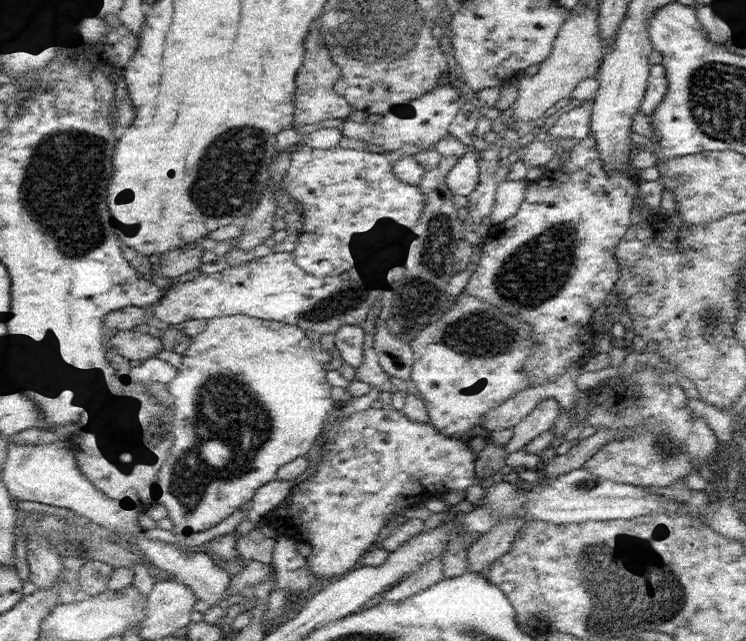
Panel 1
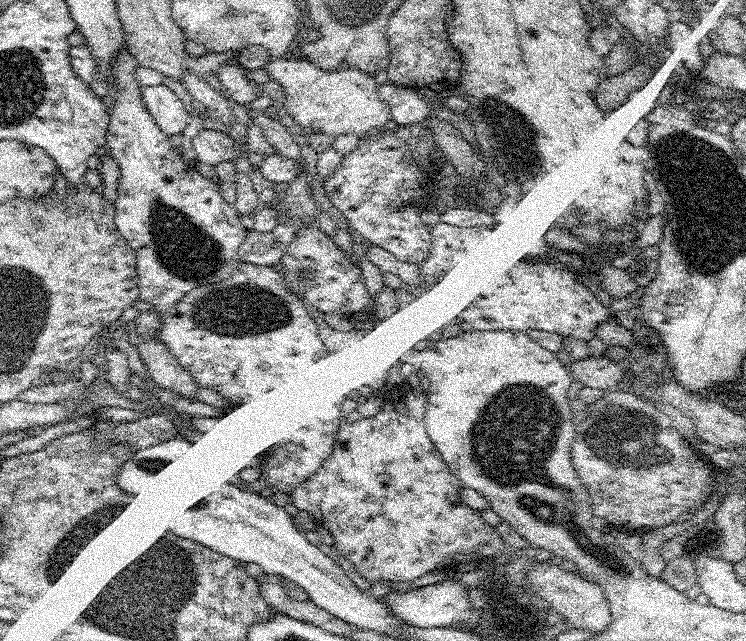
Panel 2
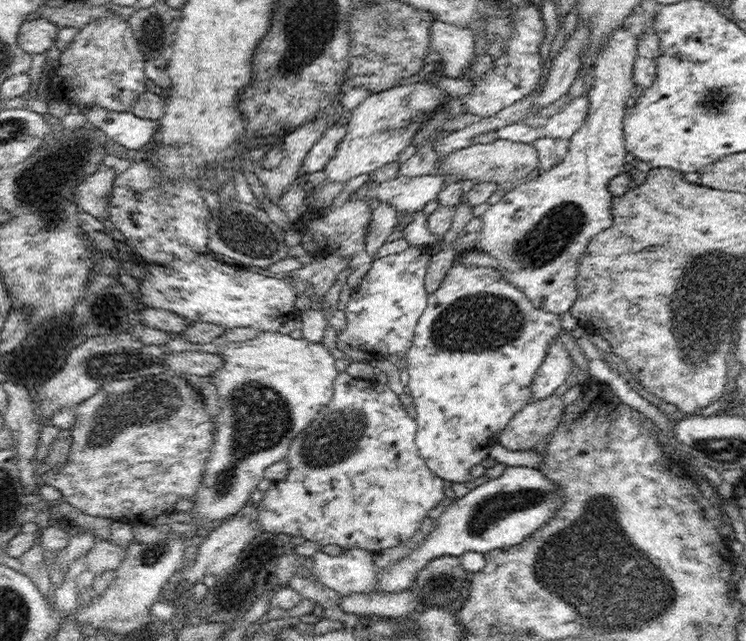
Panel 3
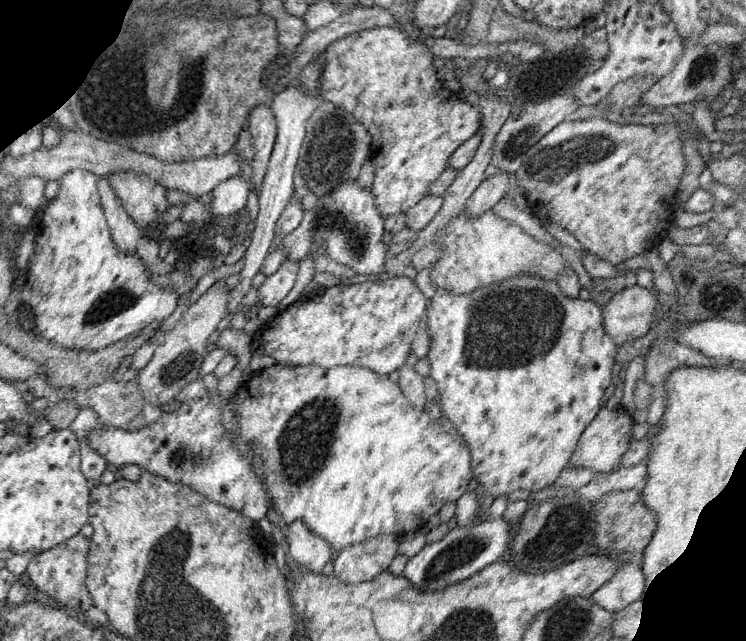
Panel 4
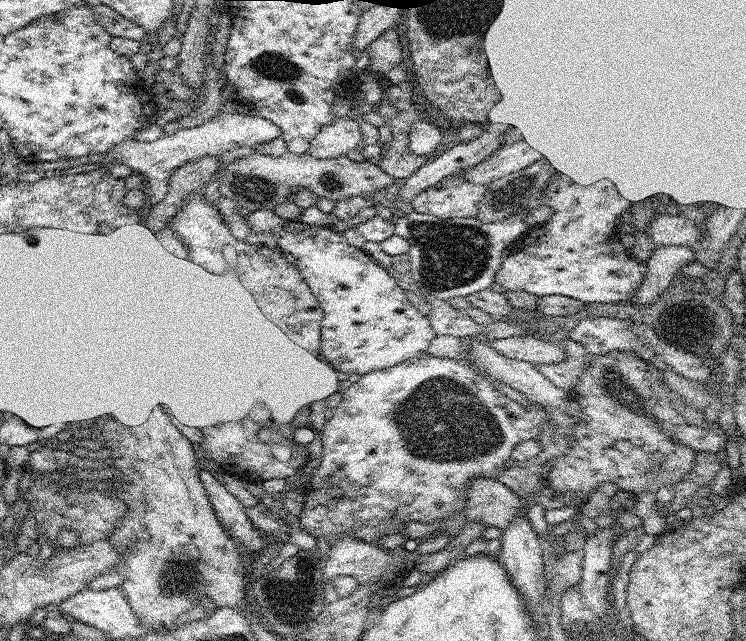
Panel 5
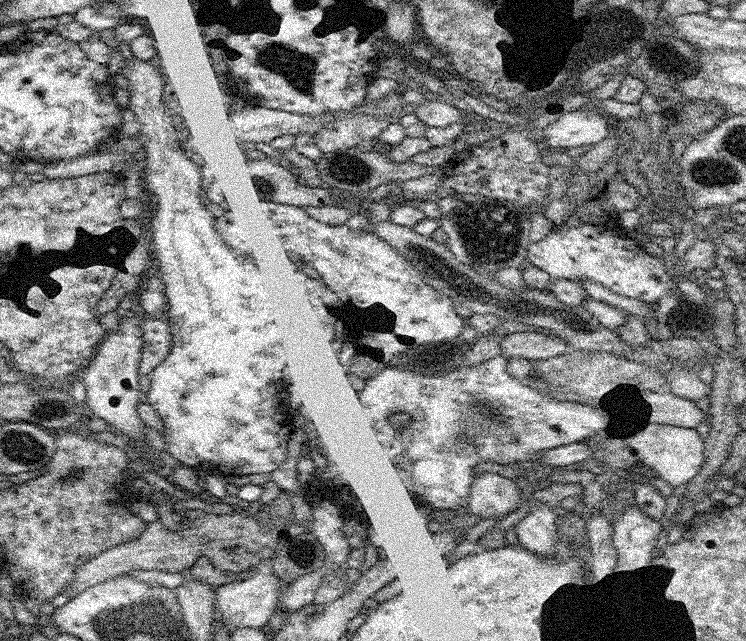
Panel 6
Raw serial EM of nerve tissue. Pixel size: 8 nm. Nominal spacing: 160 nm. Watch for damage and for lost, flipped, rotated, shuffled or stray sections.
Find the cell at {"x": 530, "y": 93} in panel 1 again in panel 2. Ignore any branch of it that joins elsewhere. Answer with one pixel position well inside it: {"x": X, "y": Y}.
{"x": 144, "y": 2}

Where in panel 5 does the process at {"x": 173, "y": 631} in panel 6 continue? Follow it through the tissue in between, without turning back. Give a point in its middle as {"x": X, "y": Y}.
{"x": 111, "y": 612}

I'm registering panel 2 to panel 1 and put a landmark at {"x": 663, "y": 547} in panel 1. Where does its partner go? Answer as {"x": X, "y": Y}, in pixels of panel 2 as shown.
{"x": 62, "y": 525}

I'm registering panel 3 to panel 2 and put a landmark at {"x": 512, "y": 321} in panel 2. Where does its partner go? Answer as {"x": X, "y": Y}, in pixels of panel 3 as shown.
{"x": 257, "y": 326}

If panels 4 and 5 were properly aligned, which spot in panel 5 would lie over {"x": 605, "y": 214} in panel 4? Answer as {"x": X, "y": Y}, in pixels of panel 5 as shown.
{"x": 591, "y": 461}

